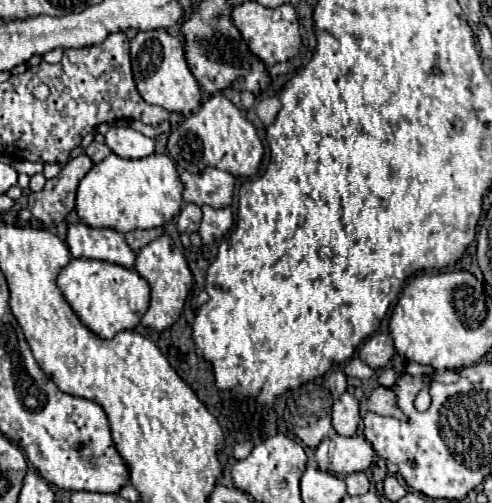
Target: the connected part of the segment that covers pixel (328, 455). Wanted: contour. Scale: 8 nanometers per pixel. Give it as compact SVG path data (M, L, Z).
M331 434L315 450L315 458L321 470L337 476L363 472L371 466L373 448L363 436L339 436Z

